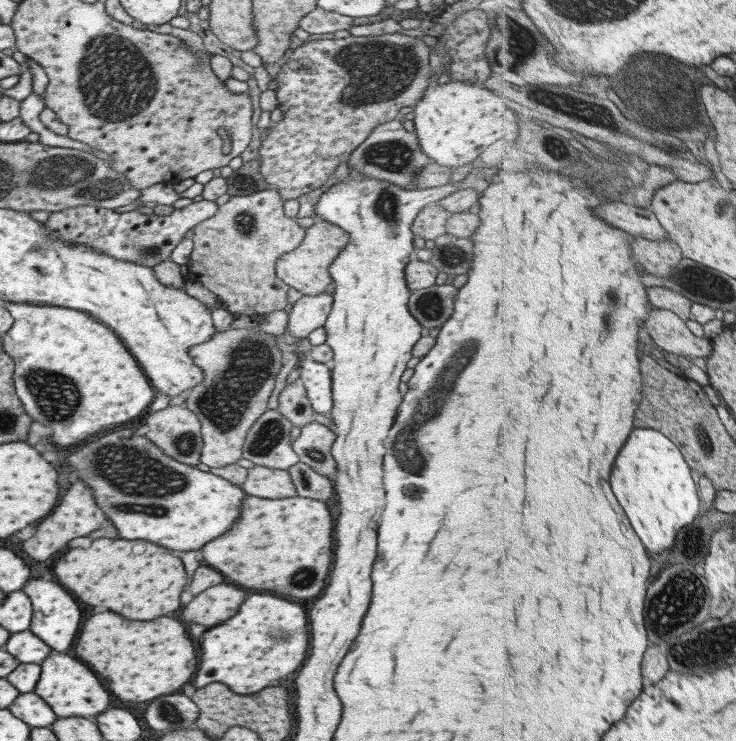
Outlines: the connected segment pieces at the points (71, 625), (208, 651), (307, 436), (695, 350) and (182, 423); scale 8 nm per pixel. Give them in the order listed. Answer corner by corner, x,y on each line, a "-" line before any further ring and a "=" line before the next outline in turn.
30,580
21,591
30,597
34,609
29,629
52,650
58,652
68,650
72,646
72,642
80,630
80,622
82,622
82,612
78,608
76,600
68,592
64,592
58,584
42,582
42,580
=
252,594
250,598
244,600
244,604
240,606
236,616
232,616
224,624
218,624
216,628
210,628
204,632
204,638
200,644
200,650
202,650
200,666
198,666
198,672
196,672
192,684
202,688
210,682
222,682
236,694
251,695
266,688
266,682
272,684
280,678
286,678
288,674
292,674
294,670
300,668
300,664
304,662
304,658
308,654
308,621
306,612
300,604
280,600
280,598
274,598
268,594
=
313,420
301,428
301,433
293,443
293,450
299,460
310,465
318,474
331,477
337,472
336,461
331,454
335,432
=
653,309
648,320
648,332
661,350
687,358
707,359
714,352
713,340
696,336
686,321
668,309
=
168,405
158,412
146,413
146,424
148,425
148,437
157,448
174,460
195,467
199,463
199,458
203,448
201,424
198,417
186,406

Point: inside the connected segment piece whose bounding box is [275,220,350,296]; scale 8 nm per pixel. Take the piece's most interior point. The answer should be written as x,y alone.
306,268

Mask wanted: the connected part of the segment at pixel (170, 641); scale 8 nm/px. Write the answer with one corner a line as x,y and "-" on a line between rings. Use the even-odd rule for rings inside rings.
114,612
90,616
76,640
74,652
106,680
108,688
126,702
146,702
176,692
196,672
198,658
186,628
168,616
156,620
124,620

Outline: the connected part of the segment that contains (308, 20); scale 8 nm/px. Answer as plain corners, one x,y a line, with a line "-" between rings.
316,7
312,12
300,19
299,27
310,34
330,34
338,30
349,30
354,19
336,12
328,12

